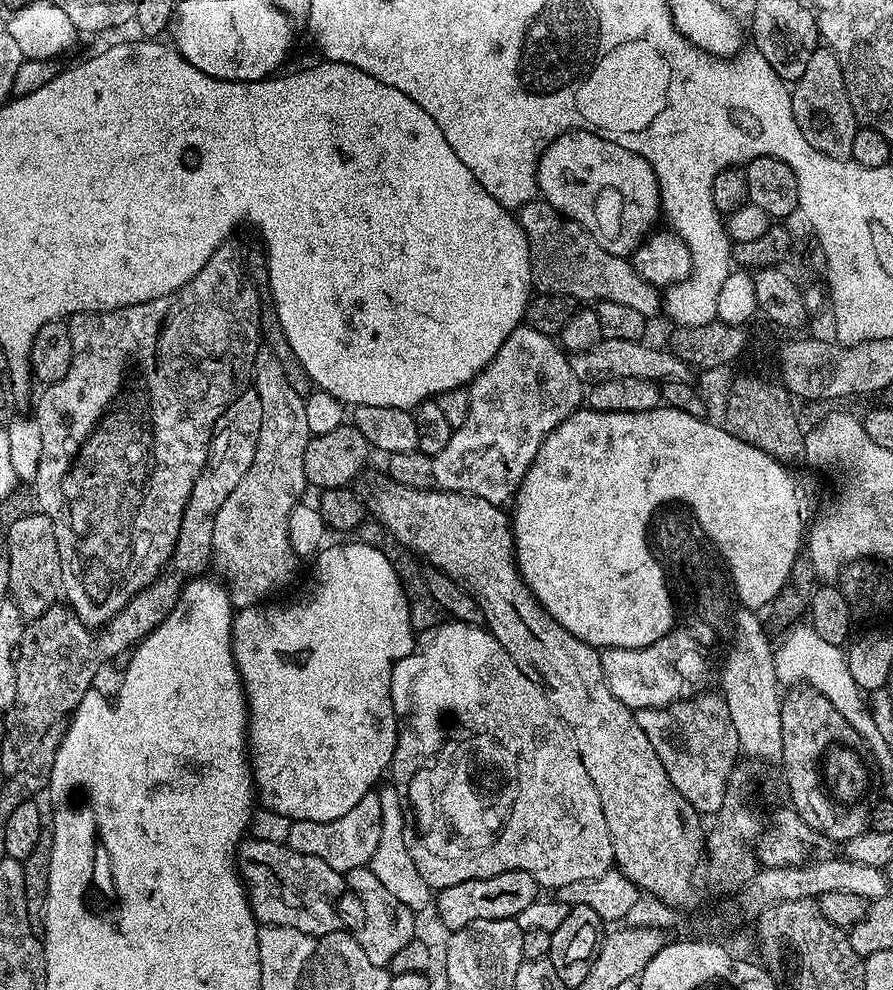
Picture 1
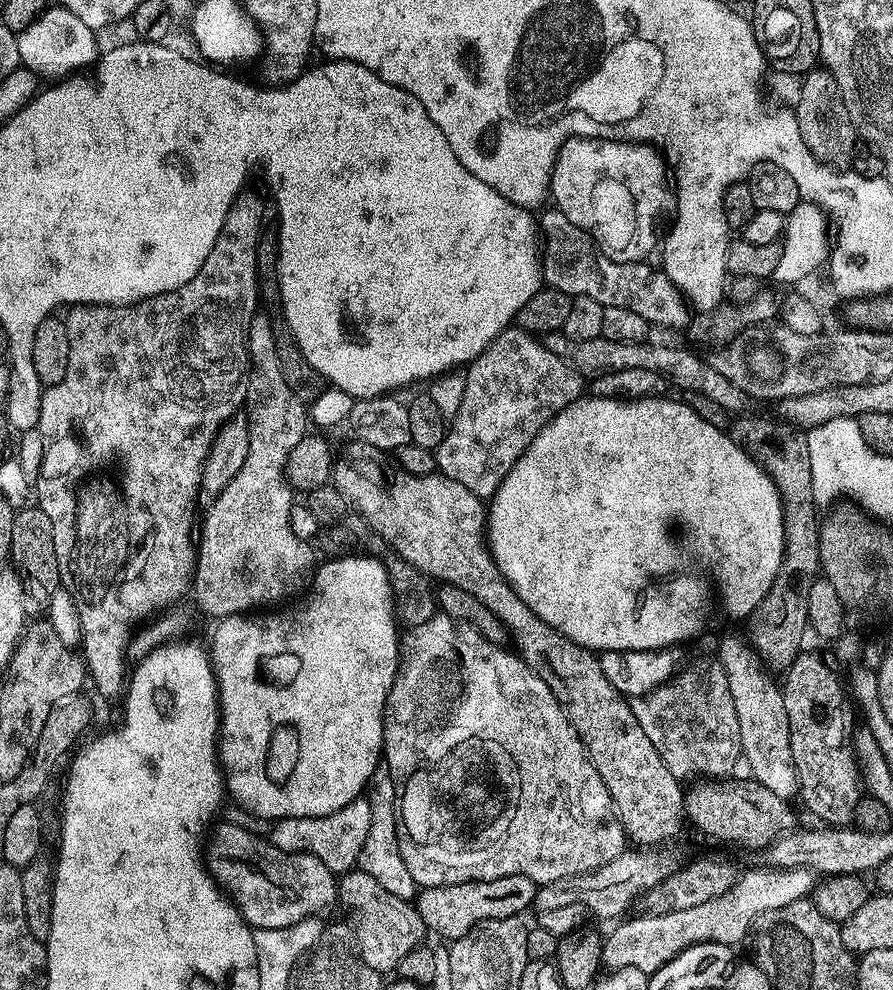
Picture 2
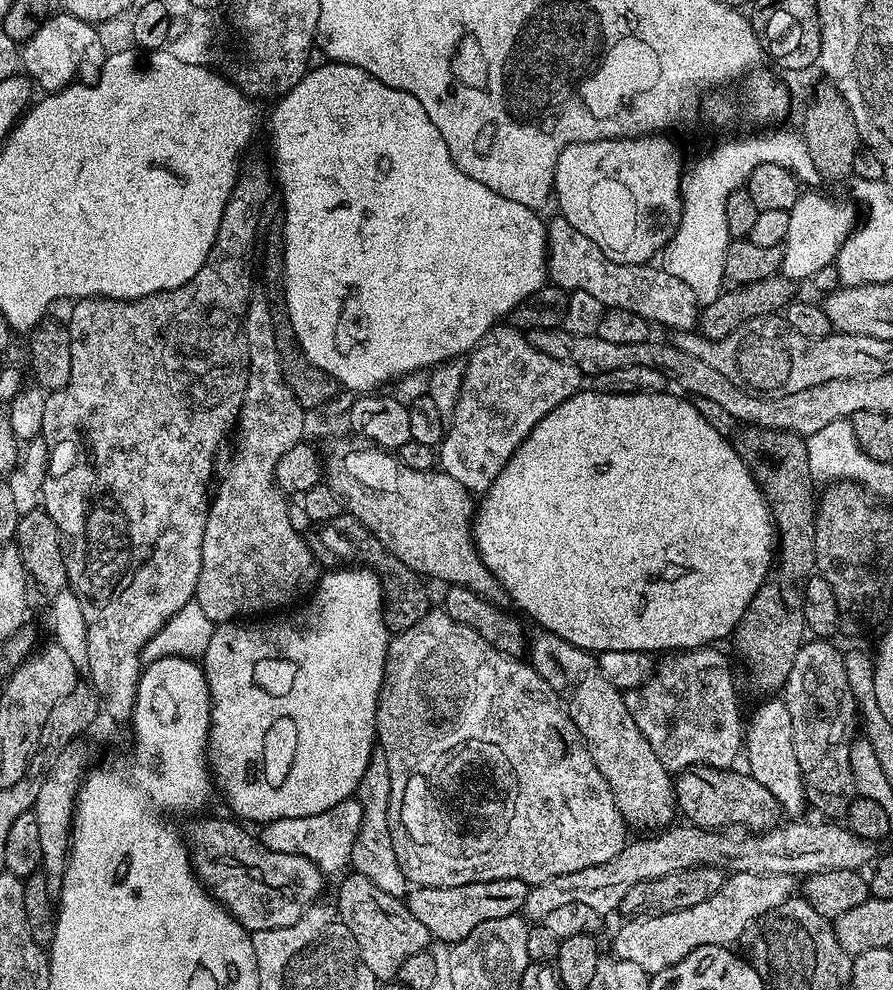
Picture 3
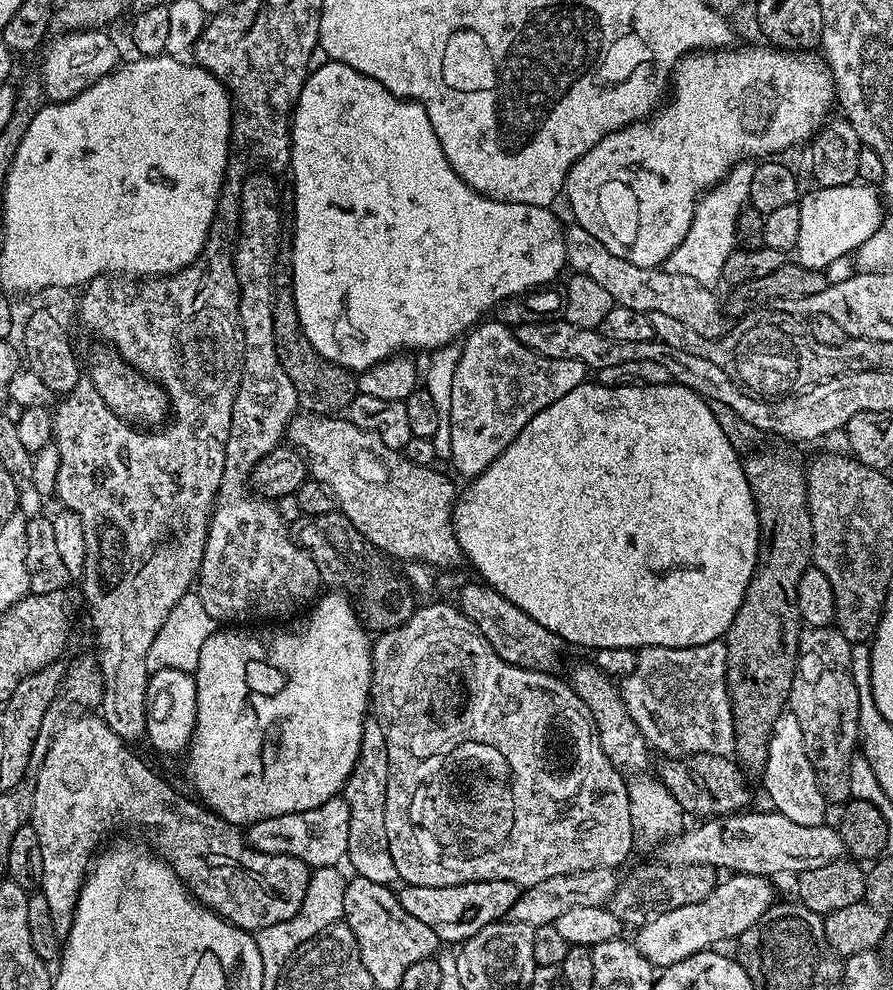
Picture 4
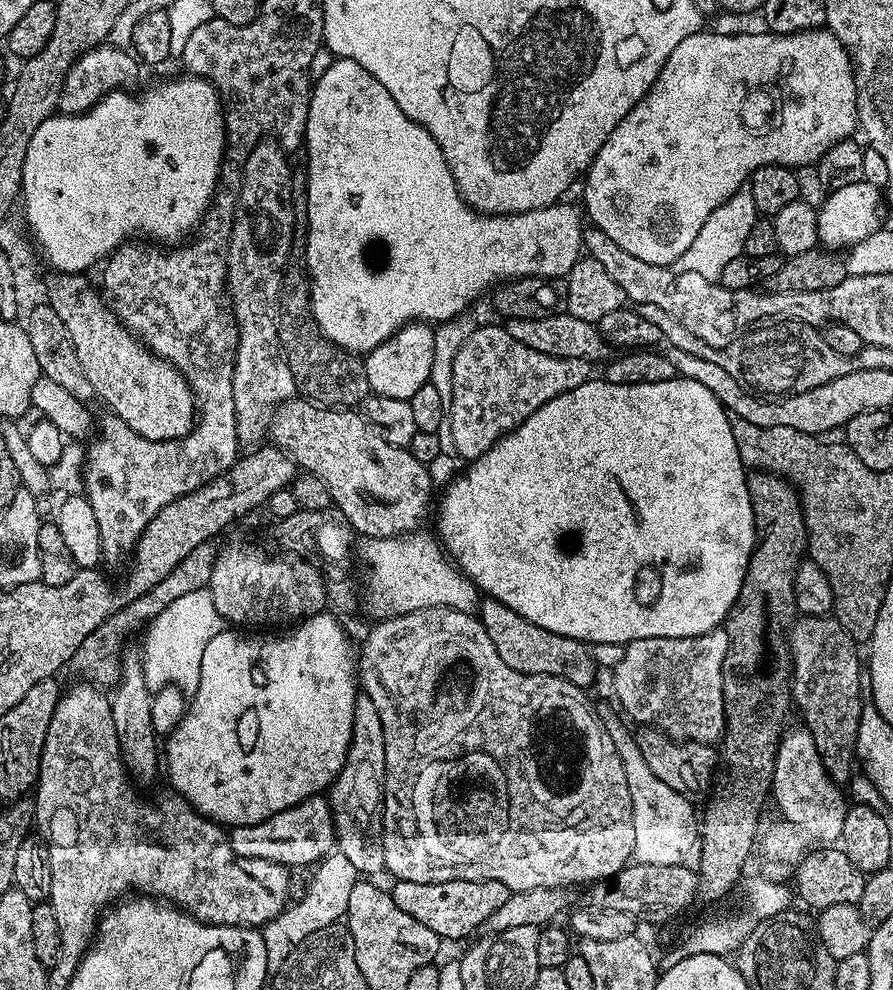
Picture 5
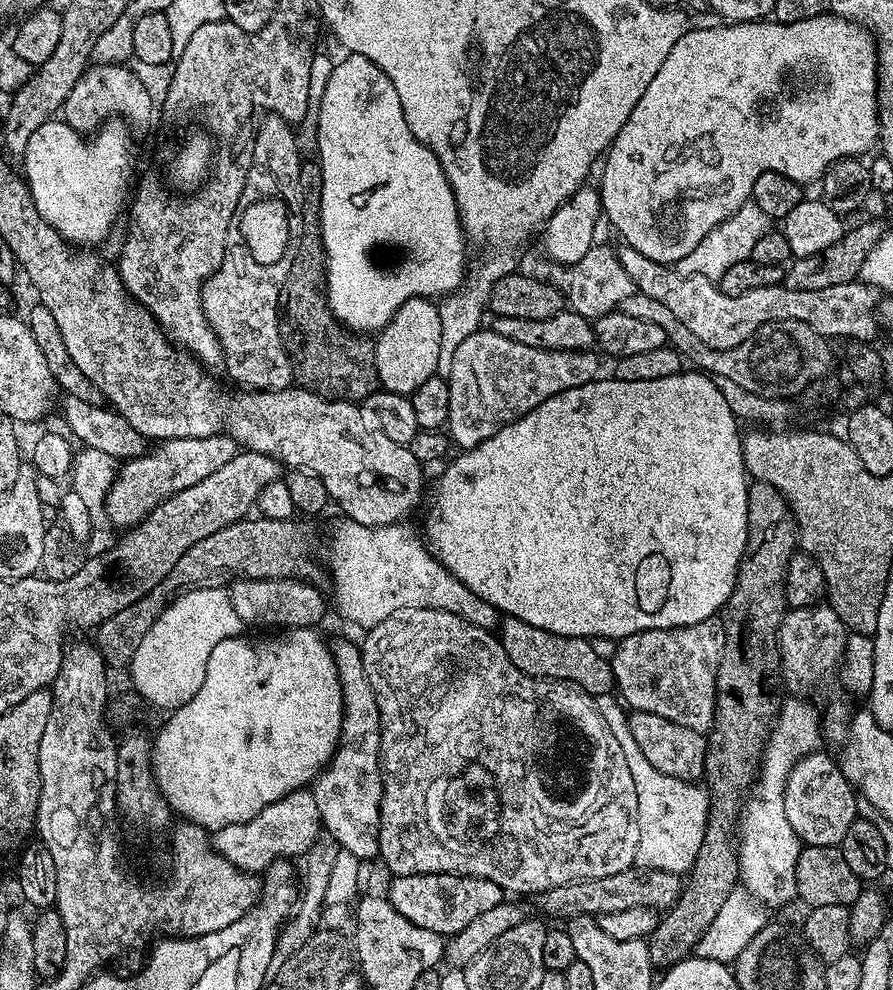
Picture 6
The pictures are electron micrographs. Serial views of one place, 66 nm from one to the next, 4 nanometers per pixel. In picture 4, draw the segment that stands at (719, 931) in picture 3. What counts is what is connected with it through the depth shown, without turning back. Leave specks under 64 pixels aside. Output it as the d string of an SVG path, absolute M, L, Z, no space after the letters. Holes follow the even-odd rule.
M732 874L721 879L717 883L716 889L702 902L690 902L690 906L681 906L679 910L670 910L670 914L662 914L654 918L648 924L639 925L640 932L634 937L636 949L649 960L657 969L663 970L690 958L699 952L707 952L713 946L720 946L723 940L735 941L743 932L750 930L766 914L766 910L774 903L772 897L773 881L767 876L751 876L750 874Z

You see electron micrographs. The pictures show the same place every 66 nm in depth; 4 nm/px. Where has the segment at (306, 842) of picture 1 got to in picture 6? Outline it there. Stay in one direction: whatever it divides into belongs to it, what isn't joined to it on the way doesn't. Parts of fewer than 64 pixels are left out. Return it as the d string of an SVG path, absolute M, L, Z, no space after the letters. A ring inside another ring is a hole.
M301 790L287 792L281 800L266 806L262 814L250 818L250 822L222 826L212 836L212 844L216 847L216 852L222 854L222 858L226 858L243 872L260 874L275 860L303 857L321 831L318 802L314 802L311 791Z

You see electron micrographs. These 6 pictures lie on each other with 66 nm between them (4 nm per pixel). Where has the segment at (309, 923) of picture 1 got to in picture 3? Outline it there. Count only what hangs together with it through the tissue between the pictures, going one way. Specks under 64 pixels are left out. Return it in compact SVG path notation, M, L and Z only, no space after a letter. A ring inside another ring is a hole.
M235 819L228 820L196 820L192 829L186 832L186 840L190 845L192 870L201 884L211 892L234 919L248 929L249 933L260 930L274 930L276 927L291 926L298 922L308 907L321 899L320 891L324 888L325 873L310 858L298 854L278 854L278 850L270 850L255 835L252 836Z

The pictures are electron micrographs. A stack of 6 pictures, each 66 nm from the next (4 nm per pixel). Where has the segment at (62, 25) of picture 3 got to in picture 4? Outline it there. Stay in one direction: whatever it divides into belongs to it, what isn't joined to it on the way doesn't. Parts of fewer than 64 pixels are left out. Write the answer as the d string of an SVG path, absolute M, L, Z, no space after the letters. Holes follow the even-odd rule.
M104 30L65 32L57 35L57 40L53 39L43 49L45 52L42 83L45 97L49 101L61 104L78 94L82 94L91 84L98 83L121 63L122 55L120 56L115 42L106 33L107 31Z

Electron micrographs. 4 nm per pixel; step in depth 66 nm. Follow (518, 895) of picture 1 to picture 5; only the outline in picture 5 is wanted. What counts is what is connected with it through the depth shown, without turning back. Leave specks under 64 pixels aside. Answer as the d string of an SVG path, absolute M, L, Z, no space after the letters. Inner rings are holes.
M396 880L390 891L394 902L410 918L422 922L429 930L434 930L445 941L460 940L471 932L480 932L484 927L486 918L494 914L506 903L510 894L502 882L493 880L451 880L450 882L406 882Z

